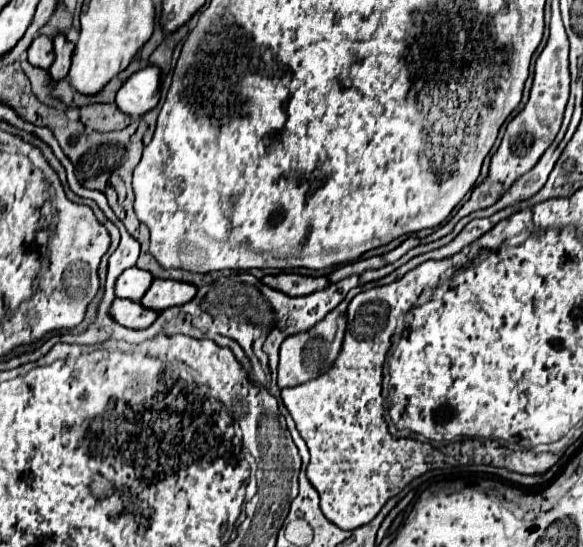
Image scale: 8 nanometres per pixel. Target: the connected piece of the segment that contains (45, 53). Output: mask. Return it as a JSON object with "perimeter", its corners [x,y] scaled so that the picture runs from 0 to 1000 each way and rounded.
{"perimeter":[[[63,66],[50,84],[50,113],[63,124],[81,128],[91,117],[91,73],[84,66]]]}

